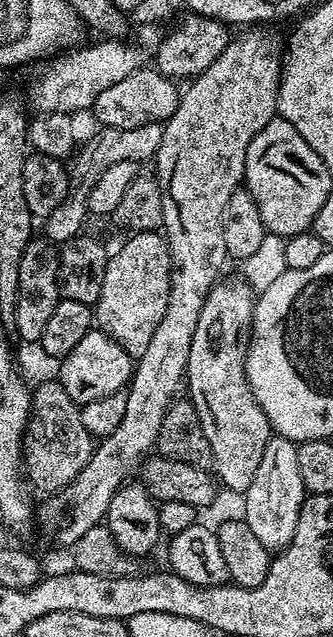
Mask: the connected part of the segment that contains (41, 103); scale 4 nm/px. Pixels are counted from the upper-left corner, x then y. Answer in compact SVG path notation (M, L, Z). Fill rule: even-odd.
M98 40L91 46L86 46L83 50L75 49L75 54L67 53L60 62L54 62L34 83L30 86L30 102L35 106L38 114L44 113L66 113L73 115L76 110L89 111L93 107L96 96L104 92L107 88L112 88L119 80L124 80L124 76L132 76L134 70L143 69L142 50L138 46L133 46L130 40Z

